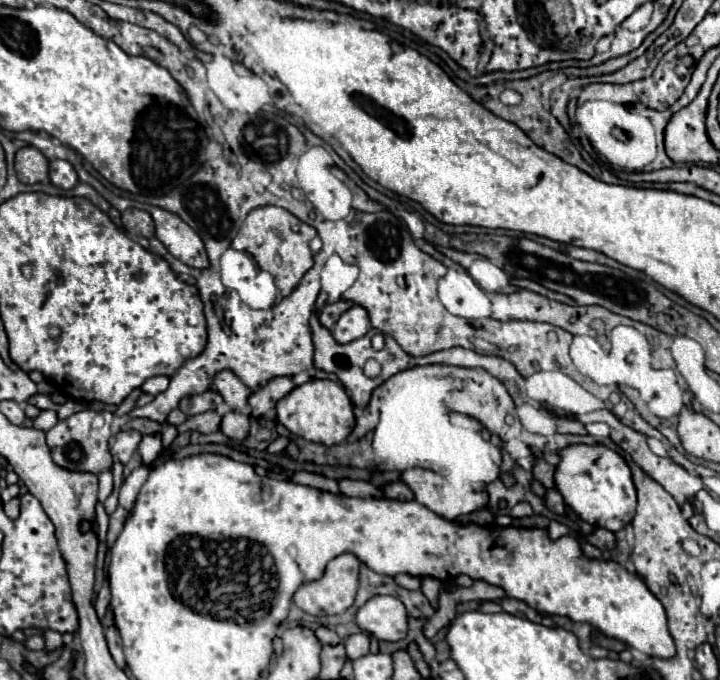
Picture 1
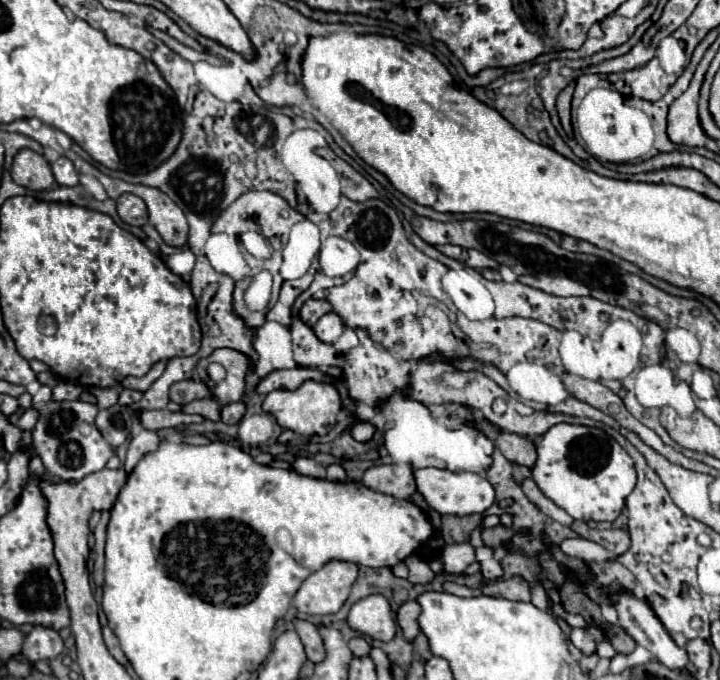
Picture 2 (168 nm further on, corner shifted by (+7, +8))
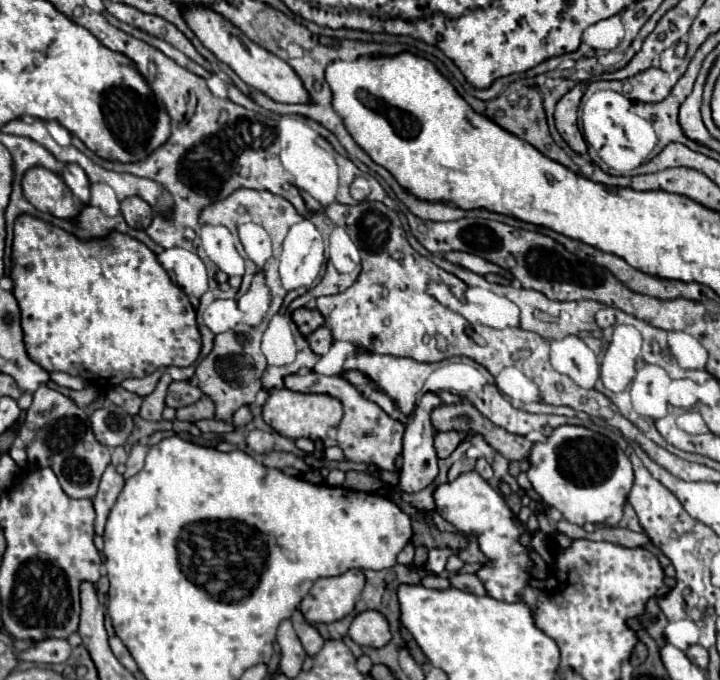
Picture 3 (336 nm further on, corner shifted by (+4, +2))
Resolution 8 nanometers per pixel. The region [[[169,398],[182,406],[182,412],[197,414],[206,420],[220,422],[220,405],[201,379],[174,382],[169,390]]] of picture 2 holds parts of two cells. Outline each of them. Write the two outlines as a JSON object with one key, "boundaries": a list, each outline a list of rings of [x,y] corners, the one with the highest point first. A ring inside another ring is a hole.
{"boundaries":[[[[189,379],[180,382],[174,382],[169,390],[169,398],[171,401],[184,406],[193,403],[193,400],[205,399],[212,397],[212,393],[201,379]]],[[[214,397],[193,400],[193,403],[185,404],[182,412],[186,414],[197,414],[203,416],[206,420],[220,422],[220,405]]]]}

